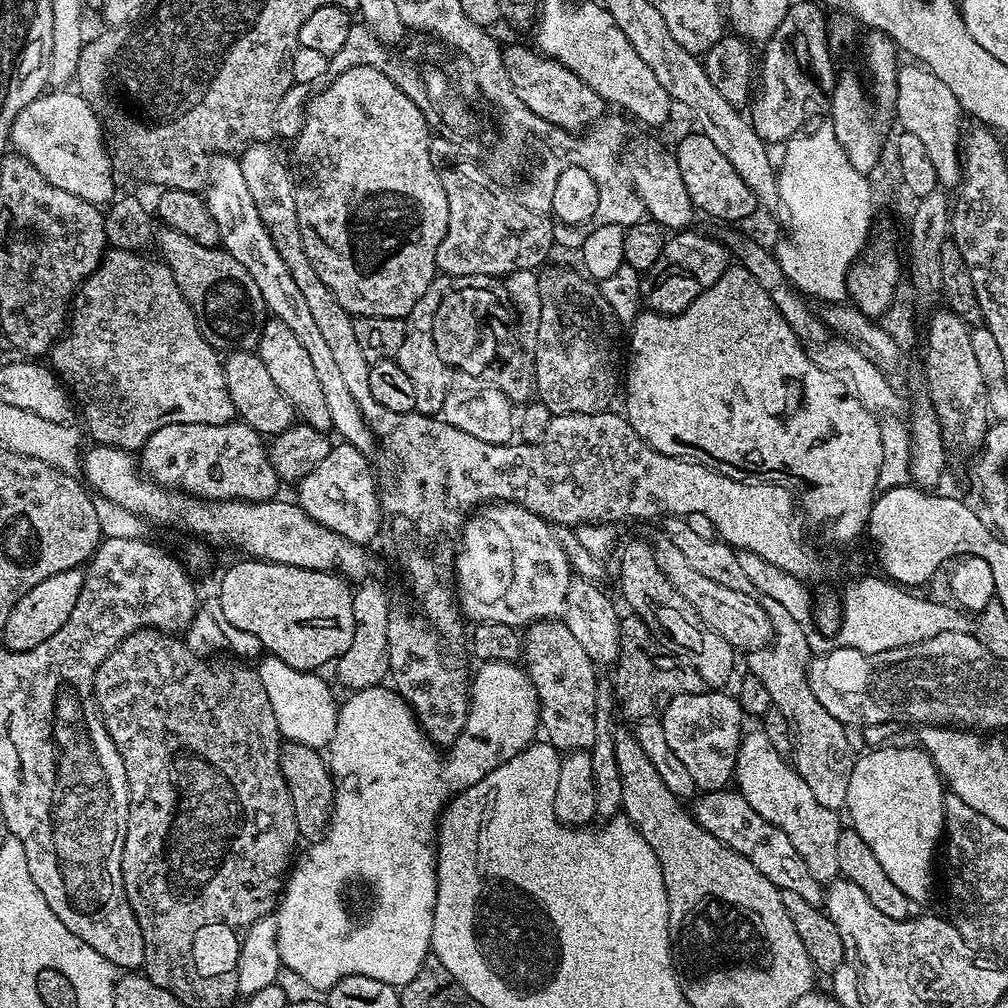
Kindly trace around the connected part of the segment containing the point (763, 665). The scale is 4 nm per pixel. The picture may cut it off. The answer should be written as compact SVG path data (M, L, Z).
M668 518L663 524L666 536L672 540L674 546L682 550L690 566L694 566L694 569L713 582L749 595L769 615L774 643L747 653L747 671L756 676L758 682L762 682L762 686L766 686L773 708L777 708L786 716L792 735L790 760L802 782L810 786L814 798L818 798L822 806L833 810L843 809L846 790L850 790L850 774L854 763L852 748L848 745L850 732L818 702L810 688L808 681L810 654L808 654L808 636L804 633L807 632L805 625L794 622L794 618L790 618L788 611L775 598L766 598L766 594L762 594L750 583L750 578L746 578L745 572L742 571L742 566L738 566L737 549L732 545L725 544L720 538L711 540L710 537L703 536L698 529L691 528L688 525L691 523L684 518Z

